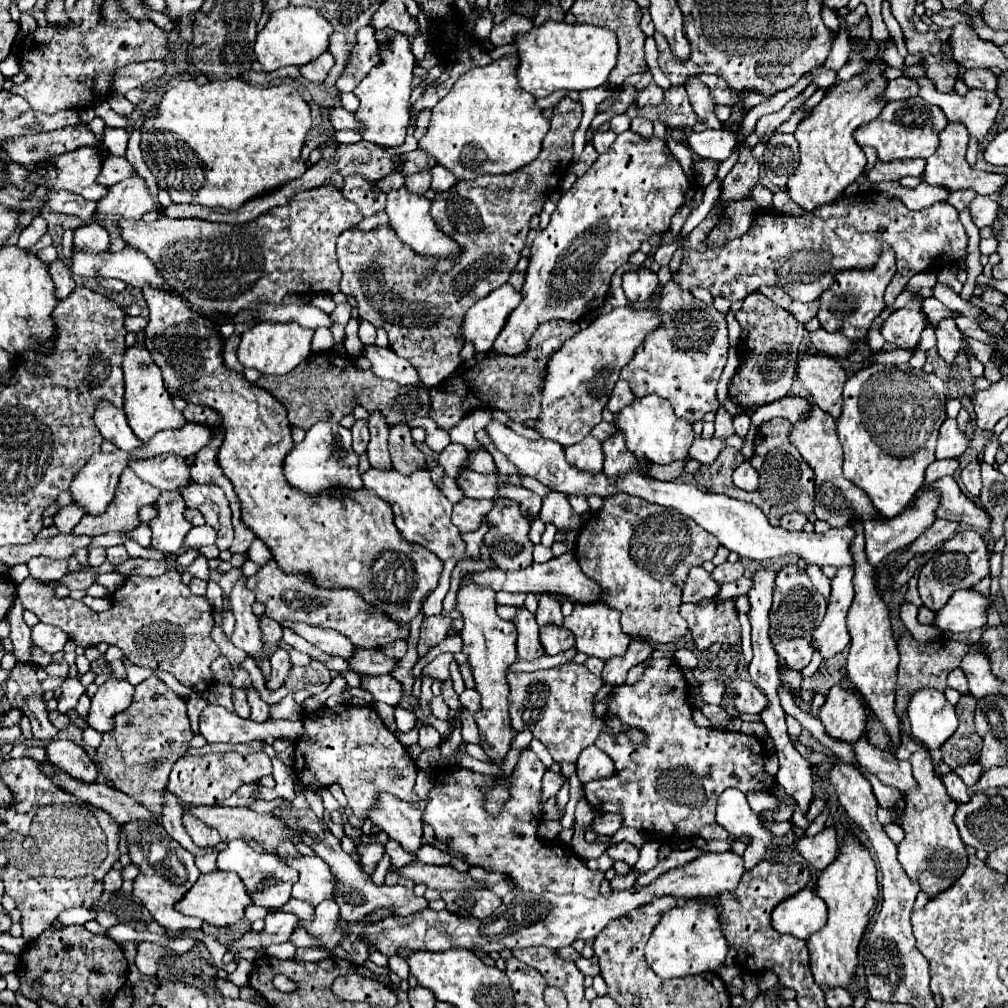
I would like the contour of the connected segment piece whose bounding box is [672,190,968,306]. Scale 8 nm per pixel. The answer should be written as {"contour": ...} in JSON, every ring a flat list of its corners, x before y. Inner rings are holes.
{"contour":[[874,190,858,192,854,196,842,196,838,202,830,206,822,206,814,212,804,212,800,216,782,214,776,210,756,210,756,216,752,220,752,226,746,236,724,242,722,248,708,248,706,252,684,252,680,268,672,274,674,280,682,286,682,290,690,290,692,286,702,286,710,290,712,296,722,296,728,300,744,300,748,294,756,292,760,286,778,286,778,288,790,288,790,298,798,302,812,302,816,300,830,282,834,282,834,274,838,270,850,270,850,268,870,268,878,260,878,254,882,250,882,244,890,244,896,252,896,264,898,274,892,280,892,294,886,294,886,306,892,306,896,296,904,290,906,282,926,268,936,266,950,266,958,260,964,260,968,256,966,244,968,236,964,232,962,222,958,220,958,212,954,206,946,202,934,204,930,210,912,212,908,210,902,200,898,198,886,198],[734,244,750,246,754,250,738,250]]}

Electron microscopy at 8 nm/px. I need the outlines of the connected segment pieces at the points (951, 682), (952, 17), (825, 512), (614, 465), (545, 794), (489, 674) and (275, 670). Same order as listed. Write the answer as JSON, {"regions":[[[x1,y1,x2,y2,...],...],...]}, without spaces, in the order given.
{"regions":[[[960,668,952,670,952,674,948,676,948,686,958,690,960,694,968,694,968,682,966,682,966,676,960,672]],[[942,10,942,12,934,14,934,24,936,24,936,26,940,26,940,28,952,28,952,26,954,26,954,24,958,24,958,22,966,22,968,26,972,26,970,16,966,16,966,14,962,14,962,12,958,12,958,10,954,10,954,12]],[[810,402,810,412,802,416,790,430,790,442,802,454,802,458,810,464,816,474,816,510,814,514,820,520,826,520,830,526,848,526,858,514,860,518,874,518,874,510,870,510,870,500,862,490,854,490,842,476,842,444,836,434,836,420]],[[620,430,614,434,614,438,604,442,604,456,606,456,604,470,606,474,610,474,610,478,614,478,614,474,622,474,622,470,638,470,640,474,644,474,646,466,650,464,642,458,634,458,634,454,626,450]],[[548,770,548,772,544,774,544,780,542,780,542,782,544,782,544,784,542,784,542,804,544,804,550,796,556,796,556,792,562,788,564,776,558,774,558,772]],[[468,576,462,578,458,594,456,594,456,610,464,620,464,628,460,632,462,638,462,652,468,658,472,676,474,676,474,690,480,694,480,710,474,714,476,726,480,730,480,746,484,748,488,760,492,764,502,766,506,754,512,748,512,740,516,738,510,714,508,714,508,682,506,674,508,668,516,662,516,634,512,622,502,620,496,614,496,592,490,588,482,588,470,582]],[[284,648,276,650,276,654,270,658,270,666,272,666,272,674,270,674,270,680,268,680,268,690,278,690,282,686,282,682,286,680,286,674,292,666,290,658,288,658,288,652]]]}

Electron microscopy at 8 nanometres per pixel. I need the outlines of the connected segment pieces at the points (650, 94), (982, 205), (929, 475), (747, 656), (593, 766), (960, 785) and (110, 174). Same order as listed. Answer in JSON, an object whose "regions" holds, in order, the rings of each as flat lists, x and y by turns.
{"regions":[[[650,82,646,88,642,88,638,92,636,104,638,106,656,106,658,102,662,102,662,98,664,98,664,90,656,82]],[[976,196,970,204,968,210,972,214,972,220,978,228,990,226,994,222,994,218,998,216,998,208,1000,204,996,200,992,200,990,196]],[[934,460,928,468,926,468,926,482,934,482,938,478,944,476,952,476,956,470,960,468,958,460]],[[739,613,738,617,742,629,741,633,742,653,744,656,744,660,746,661,747,664,749,664,753,656,751,644,751,626,749,618,746,614]],[[588,746,586,750,582,750,582,754,578,756,576,762,576,772,582,784,594,780,594,778,606,778,614,772,614,764,612,760,596,746]],[[948,772,946,776,942,776,942,782,944,782,944,786,946,786,948,796,950,796,954,802,962,804,962,802,968,802,968,800,970,800,966,784,964,784,964,782,962,782,962,778,960,778,960,776,956,776,954,772]],[[106,156,104,162,102,162,102,172,98,176,98,184,110,188,126,178,130,178,130,174,136,174,134,166,126,160,126,158,120,158,120,156]]]}

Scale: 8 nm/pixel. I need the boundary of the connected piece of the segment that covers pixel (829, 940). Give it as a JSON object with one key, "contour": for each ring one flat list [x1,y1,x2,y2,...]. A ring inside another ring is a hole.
{"contour":[[848,832,844,836,836,860,828,868,824,868,824,872,818,876,814,892,826,902,828,922,806,940,810,952,812,976,818,986,826,984,830,988,836,986,848,988,854,982,858,944,862,940,862,934,866,930,866,924,870,920,878,896,876,864,868,848,858,840,854,832]]}

